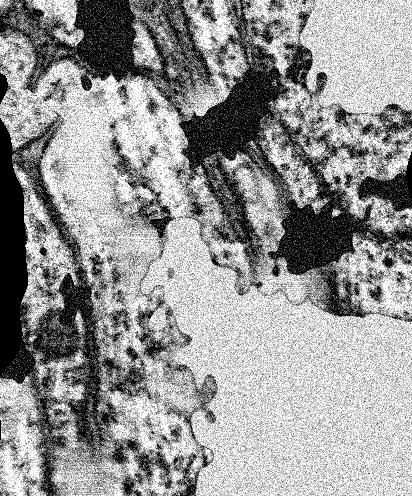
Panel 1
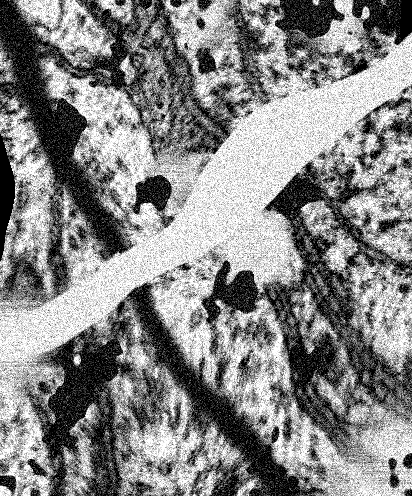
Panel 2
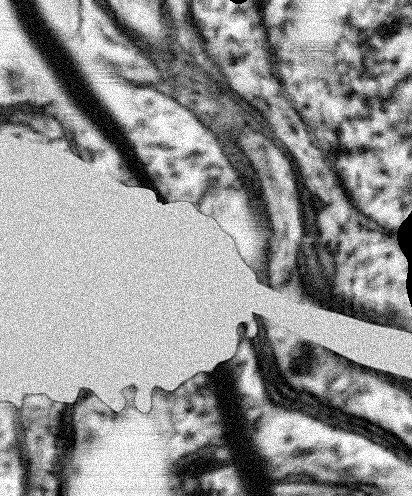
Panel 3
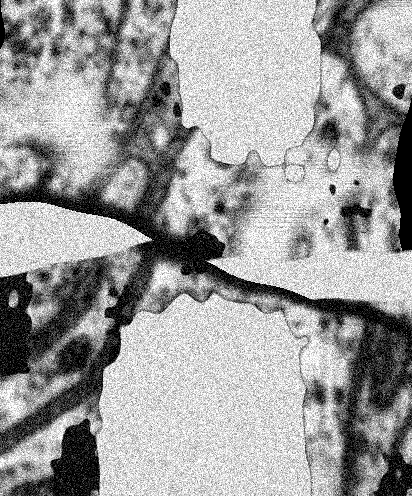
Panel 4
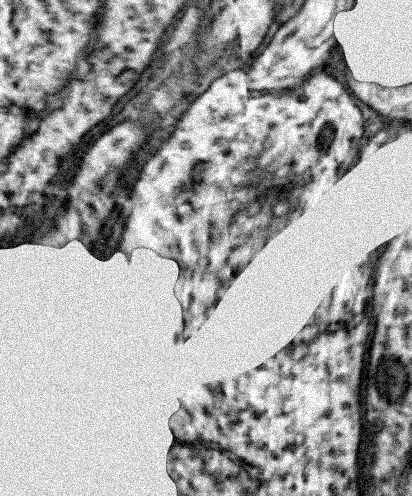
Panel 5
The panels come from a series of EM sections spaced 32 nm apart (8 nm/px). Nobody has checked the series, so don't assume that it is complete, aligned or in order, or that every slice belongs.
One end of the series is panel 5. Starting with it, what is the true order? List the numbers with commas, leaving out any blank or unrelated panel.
5, 4, 3, 2, 1

